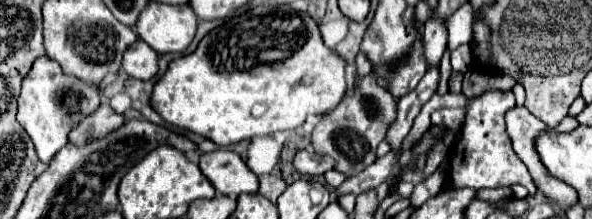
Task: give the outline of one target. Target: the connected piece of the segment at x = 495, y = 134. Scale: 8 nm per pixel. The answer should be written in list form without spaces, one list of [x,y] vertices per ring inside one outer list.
[[[487,92],[479,98],[467,100],[462,93],[445,95],[434,94],[423,106],[420,114],[415,118],[413,126],[401,144],[401,152],[409,152],[415,142],[431,126],[430,114],[441,107],[467,108],[467,118],[463,124],[461,140],[451,150],[451,172],[449,172],[449,186],[451,188],[499,188],[499,186],[511,186],[511,184],[523,184],[529,190],[529,196],[535,196],[537,188],[529,176],[527,166],[519,160],[519,156],[511,148],[511,138],[505,132],[505,112],[515,106],[513,92]]]

